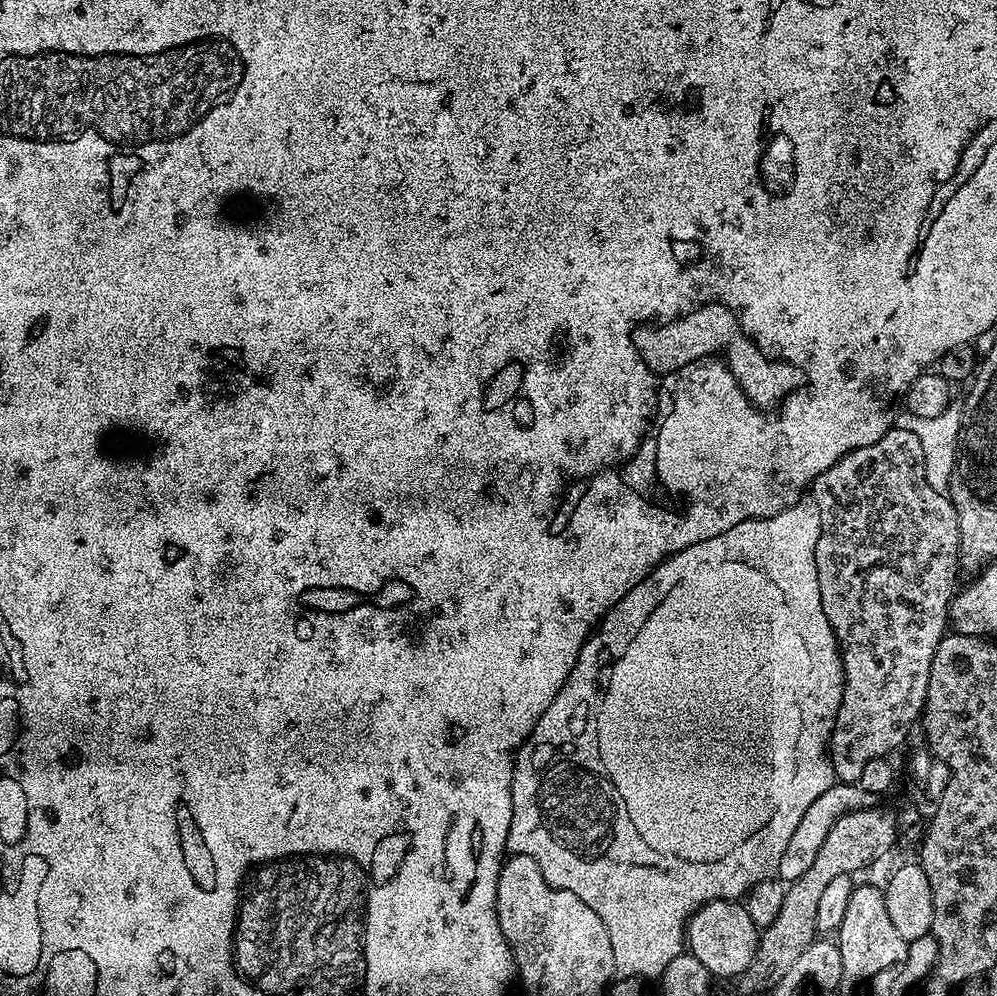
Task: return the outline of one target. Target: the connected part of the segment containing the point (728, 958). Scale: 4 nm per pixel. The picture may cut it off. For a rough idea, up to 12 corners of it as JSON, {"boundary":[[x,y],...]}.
{"boundary":[[747,907],[693,912],[686,948],[713,978],[738,978],[760,941]]}

